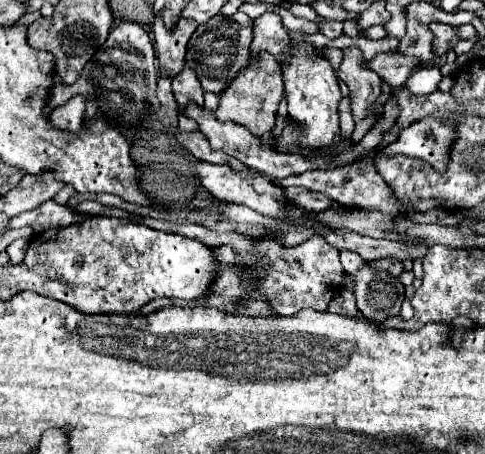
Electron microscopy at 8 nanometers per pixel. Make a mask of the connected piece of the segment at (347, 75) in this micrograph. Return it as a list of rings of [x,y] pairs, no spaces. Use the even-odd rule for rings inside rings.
[[[345,48],[343,50],[343,64],[339,70],[339,78],[351,90],[351,114],[353,120],[359,122],[369,116],[371,104],[381,94],[381,78],[367,70],[363,54],[359,48]]]

